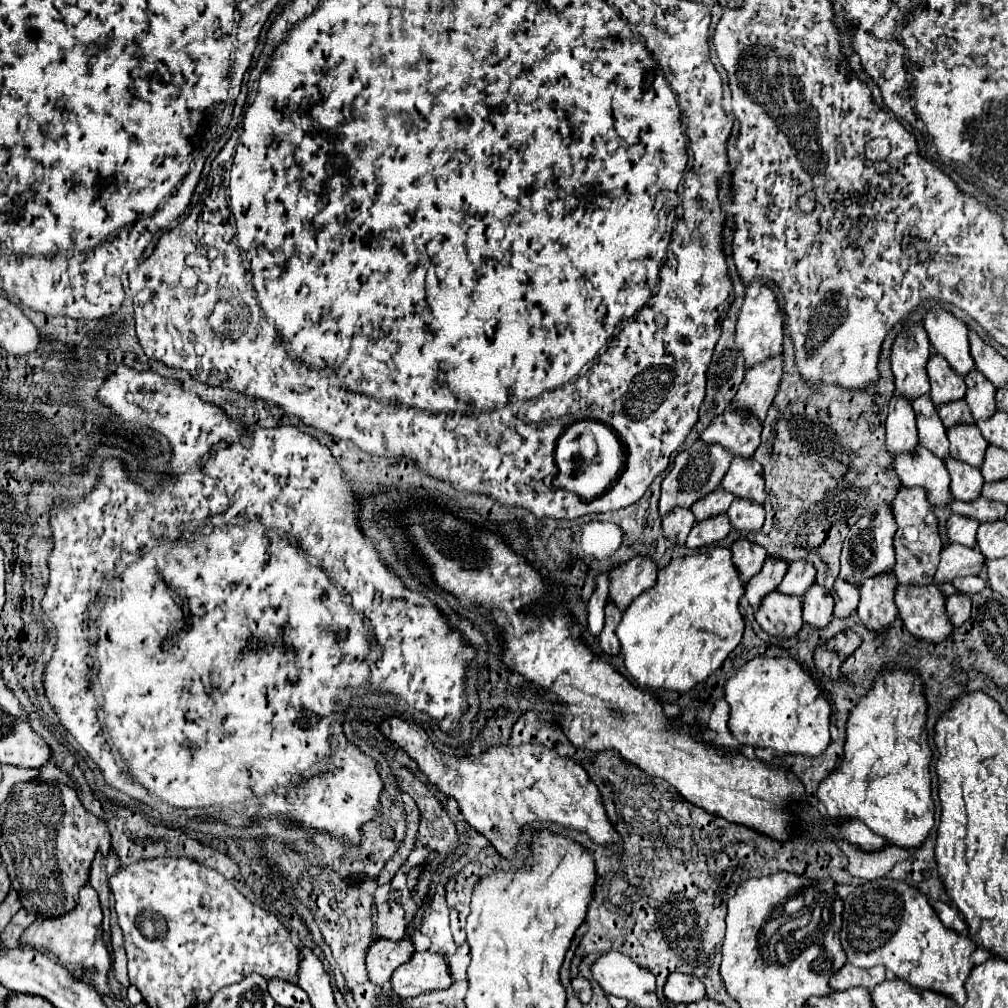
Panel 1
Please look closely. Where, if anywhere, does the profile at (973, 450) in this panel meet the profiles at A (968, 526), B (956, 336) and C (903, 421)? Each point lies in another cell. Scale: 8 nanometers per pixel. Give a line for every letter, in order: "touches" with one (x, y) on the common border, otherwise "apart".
A: apart
B: apart
C: apart

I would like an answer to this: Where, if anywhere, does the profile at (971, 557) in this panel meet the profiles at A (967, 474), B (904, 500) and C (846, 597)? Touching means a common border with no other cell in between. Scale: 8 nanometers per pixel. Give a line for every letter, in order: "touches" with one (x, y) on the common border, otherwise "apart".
A: apart
B: touches (937, 565)
C: apart

